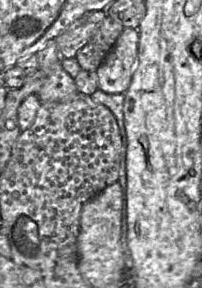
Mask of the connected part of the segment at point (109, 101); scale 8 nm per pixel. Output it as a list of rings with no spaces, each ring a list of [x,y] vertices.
[[[97,89],[90,95],[93,101],[106,106],[116,117],[117,124],[121,135],[121,152],[120,152],[120,170],[118,182],[121,185],[123,194],[125,195],[127,176],[126,176],[126,150],[127,150],[127,138],[126,130],[124,126],[123,116],[123,102],[124,94],[116,93],[109,94]]]

